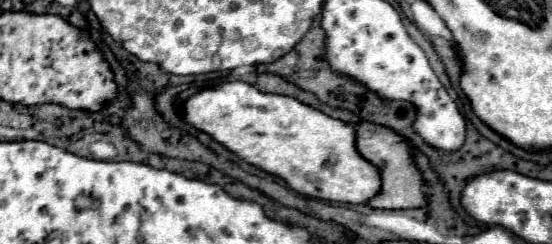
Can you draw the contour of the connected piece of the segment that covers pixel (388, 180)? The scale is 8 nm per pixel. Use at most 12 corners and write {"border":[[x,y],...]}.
{"border":[[358,125],[360,155],[382,175],[370,207],[428,203],[410,143],[384,125]]}

